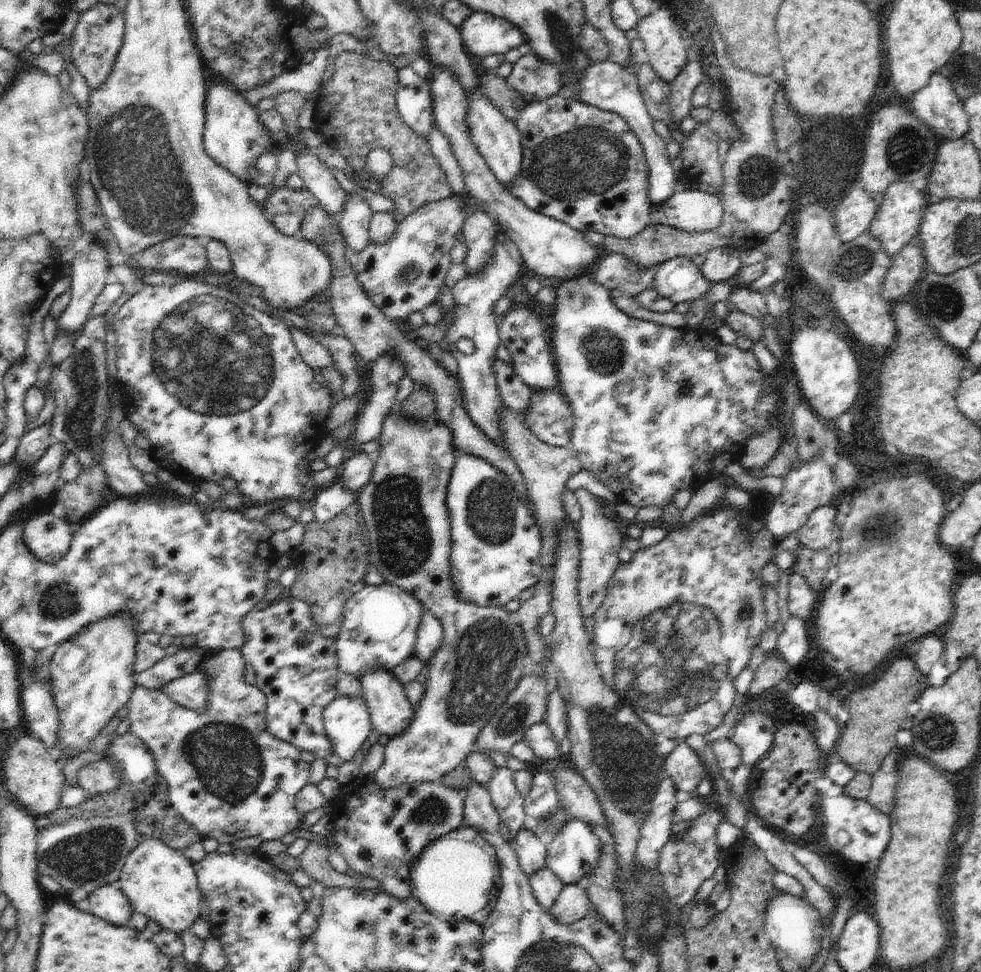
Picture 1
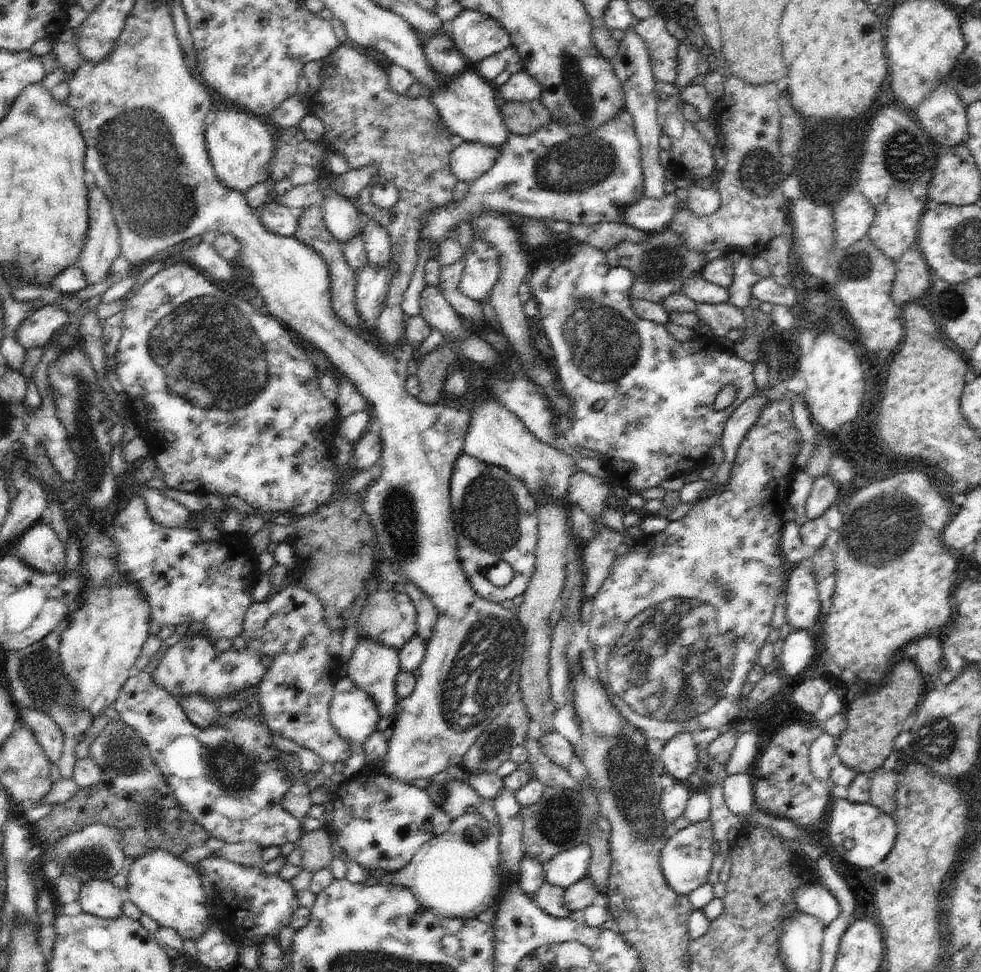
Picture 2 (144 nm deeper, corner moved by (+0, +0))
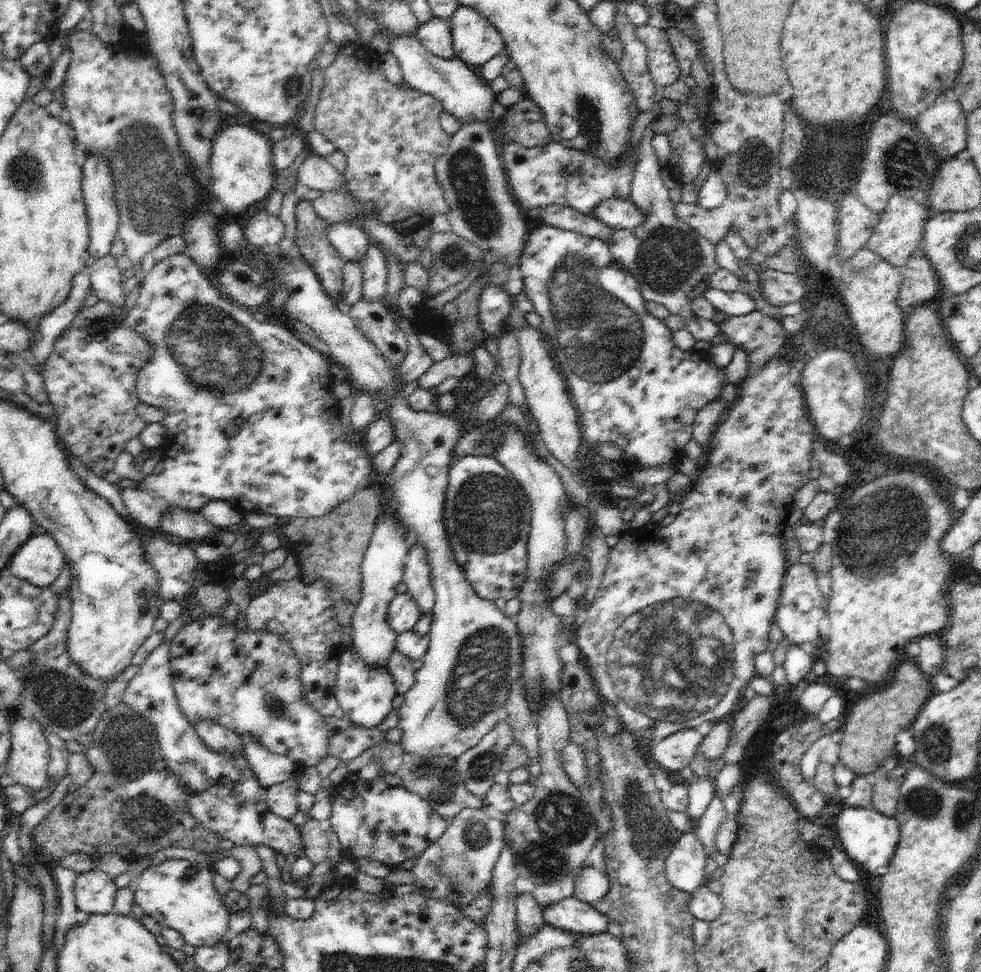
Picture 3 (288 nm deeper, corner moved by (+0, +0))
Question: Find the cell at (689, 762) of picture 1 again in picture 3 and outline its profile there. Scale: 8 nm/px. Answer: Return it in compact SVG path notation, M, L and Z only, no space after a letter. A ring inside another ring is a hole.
M679 730L663 738L657 746L651 748L653 764L665 772L681 772L697 754L703 738L705 736L701 736L697 730Z

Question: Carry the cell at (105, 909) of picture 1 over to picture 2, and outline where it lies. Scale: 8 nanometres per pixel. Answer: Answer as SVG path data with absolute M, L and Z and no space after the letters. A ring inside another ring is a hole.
M91 880L83 886L79 902L85 914L91 914L103 920L117 920L125 916L123 906L127 902L127 896L125 896L125 890L117 888L113 882Z

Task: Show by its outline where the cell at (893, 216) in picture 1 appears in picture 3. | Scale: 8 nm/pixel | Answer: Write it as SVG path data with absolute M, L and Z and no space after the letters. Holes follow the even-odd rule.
M899 194L891 196L887 200L885 212L879 214L879 222L873 228L873 234L867 240L867 248L877 252L883 260L887 260L889 264L893 264L895 268L903 268L905 262L909 260L911 254L917 254L921 250L921 240L923 240L923 226L929 220L931 212L927 208L927 204L917 204L909 198L903 198Z

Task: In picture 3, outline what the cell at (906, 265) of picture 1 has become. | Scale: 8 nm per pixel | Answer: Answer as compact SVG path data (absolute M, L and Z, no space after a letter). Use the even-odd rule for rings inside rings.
M921 252L911 254L903 266L903 282L899 286L897 304L905 306L923 306L923 302L935 298L939 286L939 278L933 272L931 262Z

